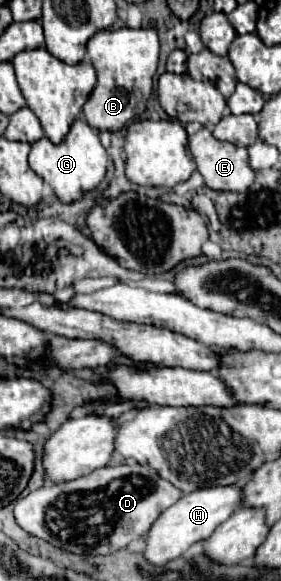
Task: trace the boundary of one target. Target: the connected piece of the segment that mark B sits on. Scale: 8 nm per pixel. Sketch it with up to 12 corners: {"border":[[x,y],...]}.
{"border":[[100,30],[88,40],[98,82],[82,112],[96,130],[142,116],[158,34]]}

